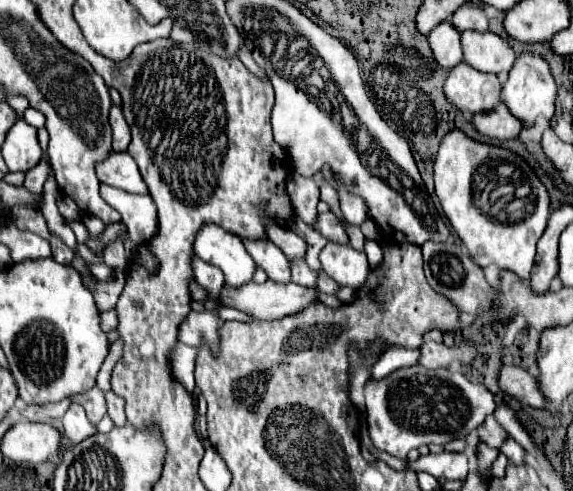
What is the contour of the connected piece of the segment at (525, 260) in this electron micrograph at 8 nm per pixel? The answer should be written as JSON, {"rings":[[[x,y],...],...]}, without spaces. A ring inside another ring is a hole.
{"rings":[[[453,130],[441,140],[439,152],[435,156],[433,172],[435,172],[433,174],[435,176],[435,194],[441,202],[443,214],[449,220],[453,232],[465,244],[471,260],[479,268],[495,264],[501,270],[515,272],[515,276],[519,276],[519,280],[529,280],[529,272],[533,268],[533,258],[535,258],[535,244],[541,238],[541,234],[547,226],[547,218],[549,218],[549,194],[535,170],[531,169],[519,156],[511,154],[509,150],[475,142],[469,136],[465,136],[463,132]],[[485,160],[513,163],[520,168],[521,172],[525,171],[525,175],[531,183],[533,202],[535,203],[535,209],[529,218],[525,218],[517,224],[499,224],[499,222],[491,222],[491,218],[487,214],[481,214],[481,210],[475,208],[473,190],[471,190],[473,172]]]}

